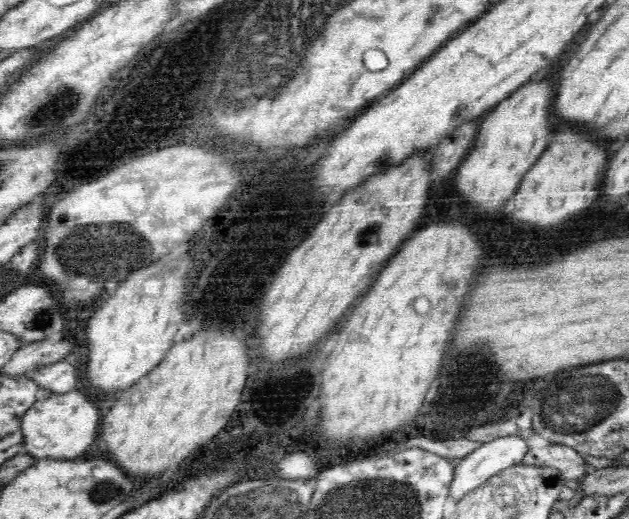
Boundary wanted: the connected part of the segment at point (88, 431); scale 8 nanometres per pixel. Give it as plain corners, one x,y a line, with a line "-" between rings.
80,391
42,395
24,414
21,421
26,451
35,460
80,457
90,449
90,445
97,445
102,415
103,409
98,409

